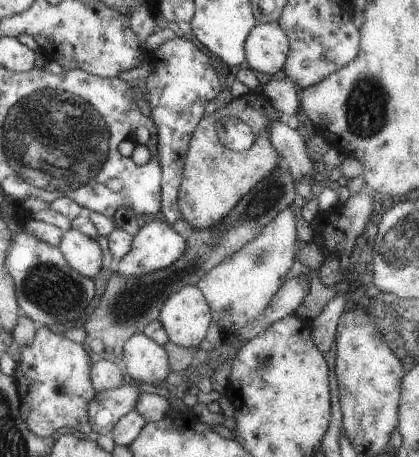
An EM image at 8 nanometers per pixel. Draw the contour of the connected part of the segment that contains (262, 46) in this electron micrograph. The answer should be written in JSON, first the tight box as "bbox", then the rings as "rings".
{"bbox":[244,23,288,74],"rings":[[[256,23],[244,40],[245,60],[251,71],[270,74],[283,68],[287,58],[288,38],[275,23]]]}

